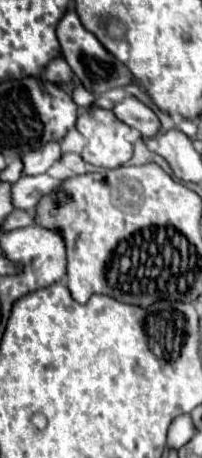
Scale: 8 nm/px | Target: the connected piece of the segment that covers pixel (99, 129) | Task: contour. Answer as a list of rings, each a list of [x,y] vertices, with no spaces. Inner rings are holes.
[[[83,108],[77,118],[77,130],[85,138],[81,156],[85,162],[101,168],[119,168],[133,156],[133,144],[127,140],[129,128],[115,120],[111,110]]]

